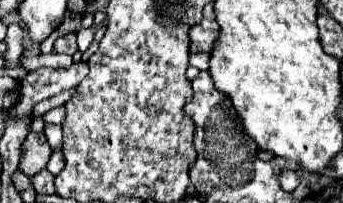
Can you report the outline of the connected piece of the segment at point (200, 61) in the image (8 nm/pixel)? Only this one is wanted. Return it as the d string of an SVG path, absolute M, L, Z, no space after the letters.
M206 52L190 54L189 64L197 67L200 71L208 70L210 54Z

